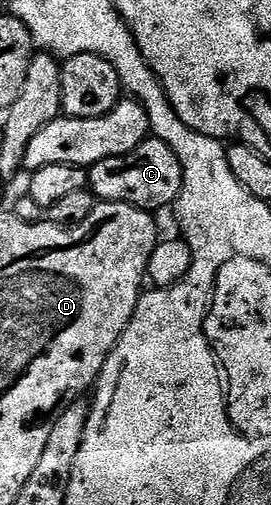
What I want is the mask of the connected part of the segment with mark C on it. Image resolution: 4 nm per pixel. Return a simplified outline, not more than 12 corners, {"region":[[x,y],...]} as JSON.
{"region":[[169,143],[90,166],[99,201],[156,211],[179,200],[183,168]]}

